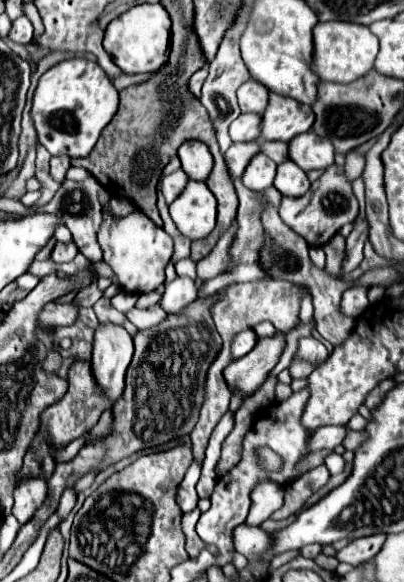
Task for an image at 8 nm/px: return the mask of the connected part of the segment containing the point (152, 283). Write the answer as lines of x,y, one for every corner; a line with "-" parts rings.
103,206
103,224
97,238
103,250
103,260
115,270
119,284
127,292
141,294
155,290
163,284
165,280
163,270
173,254
173,240
163,228
155,226
143,212
133,212
125,218
113,218
109,216
107,206

